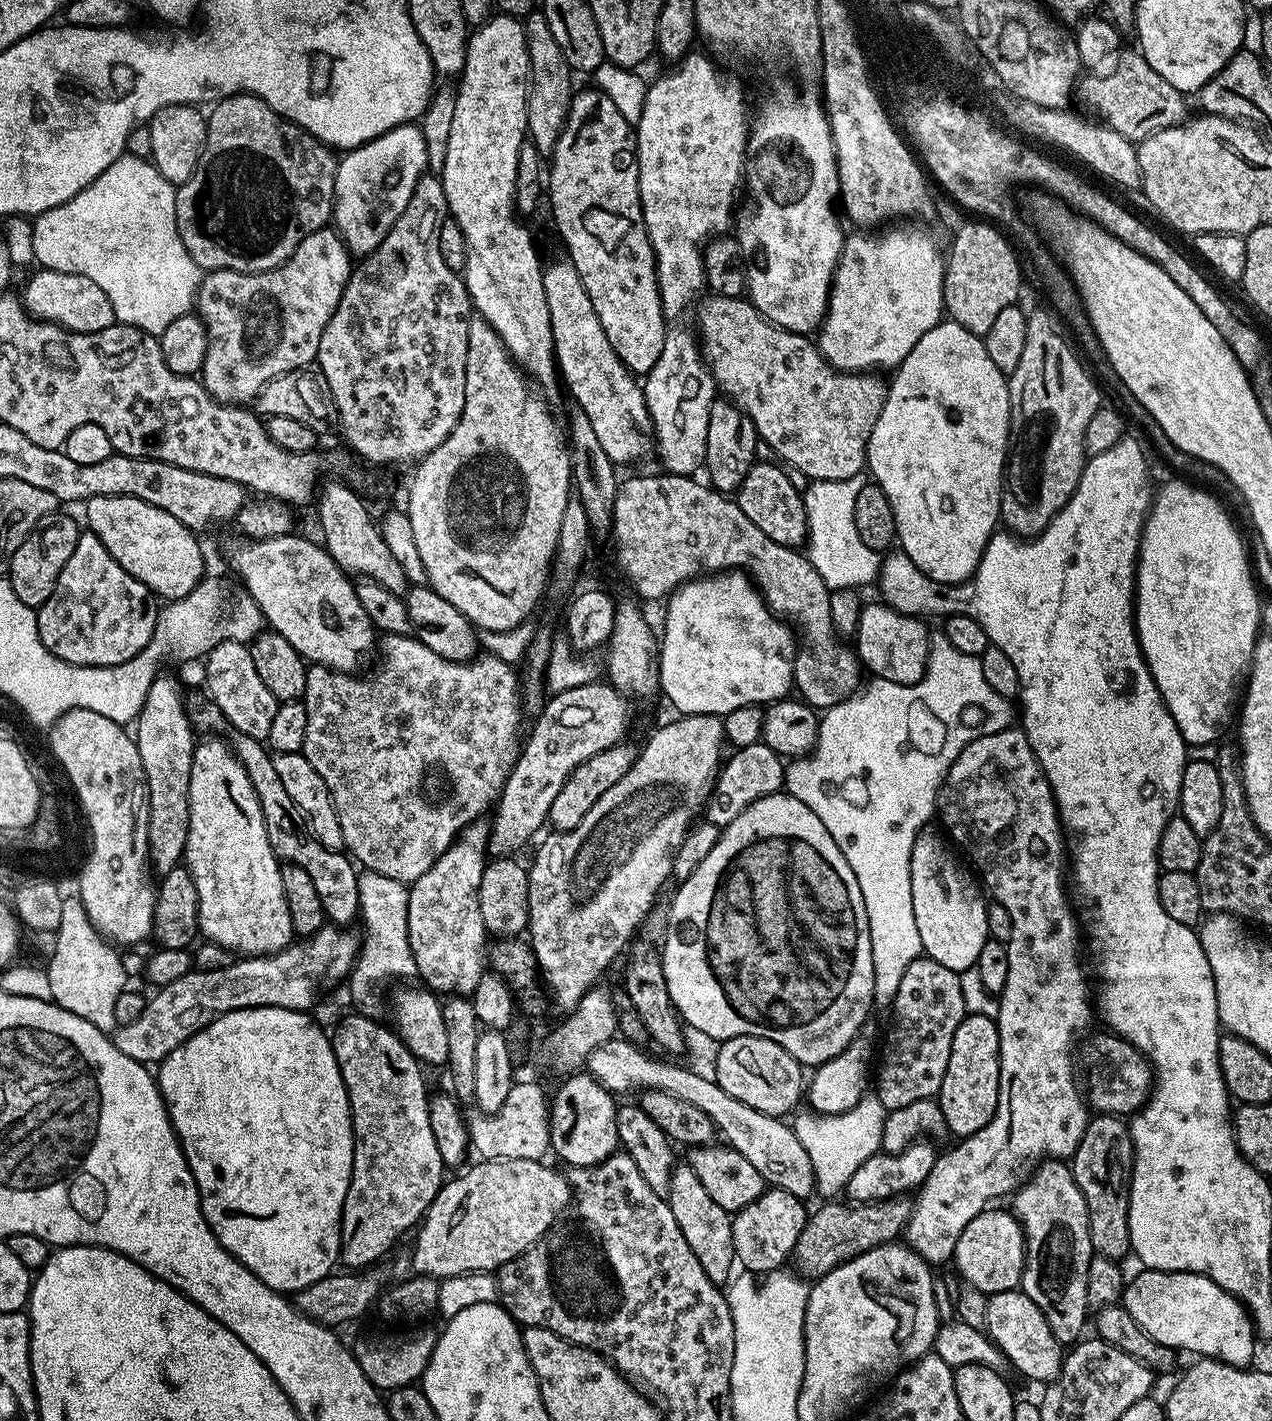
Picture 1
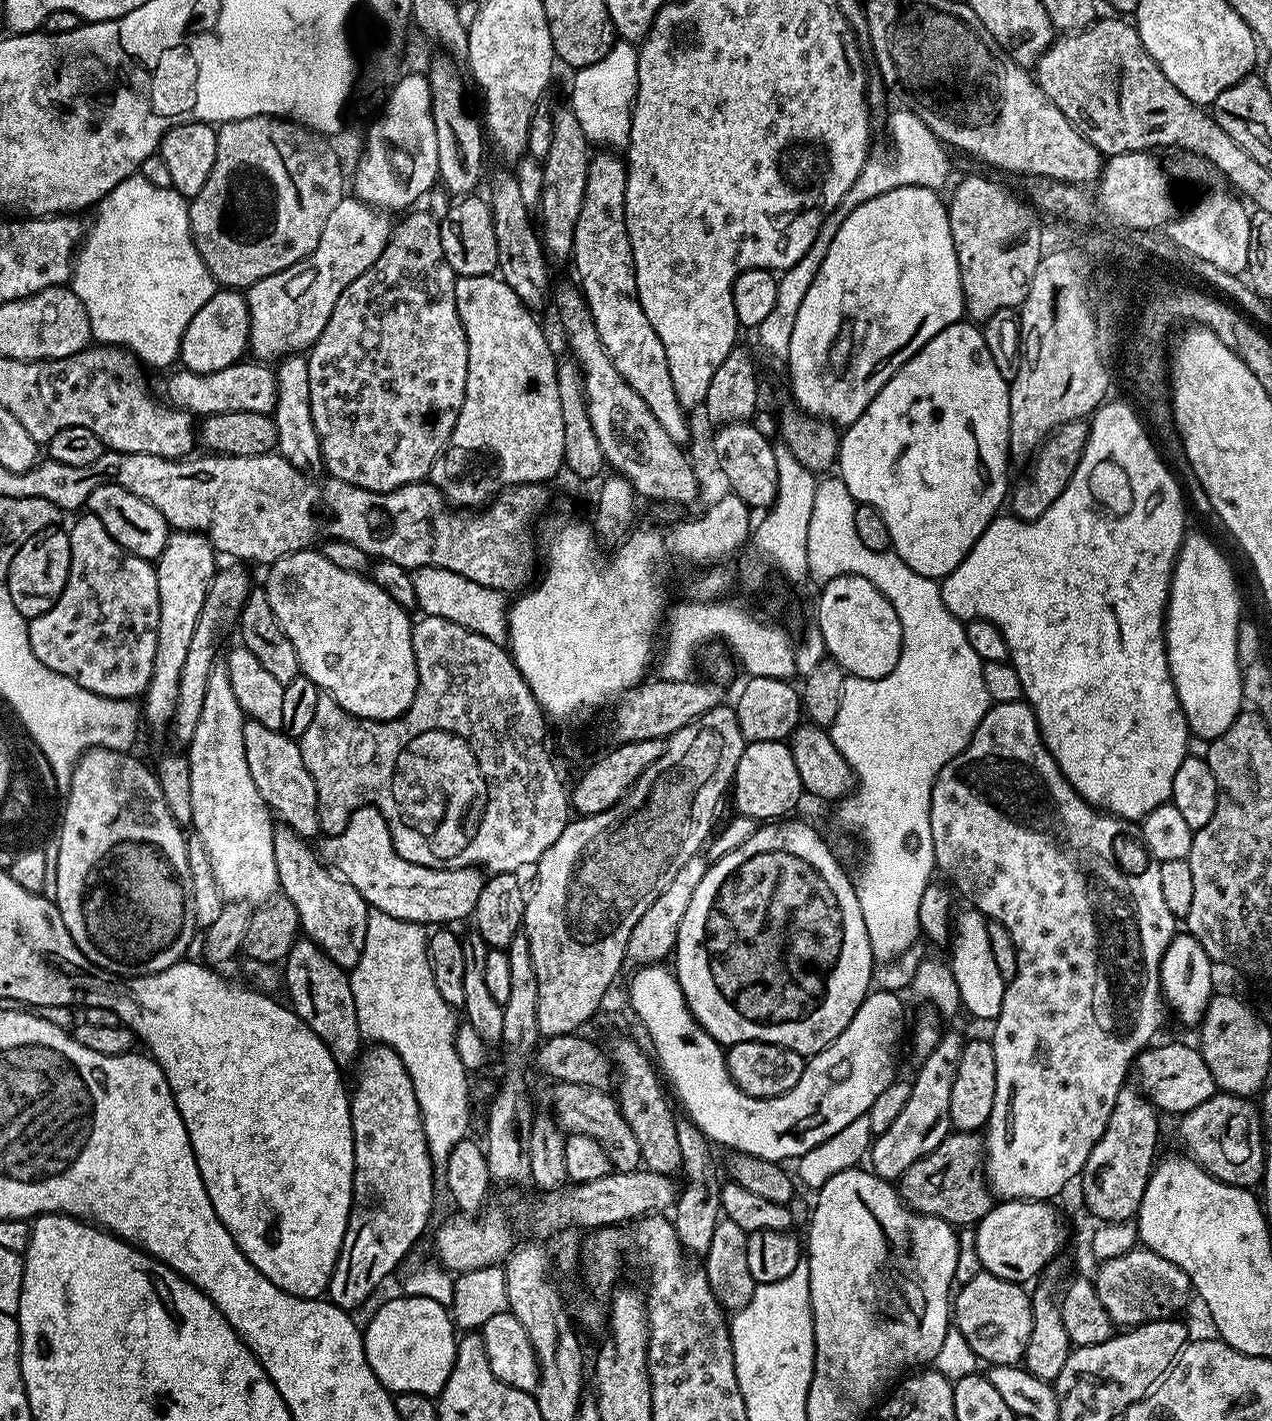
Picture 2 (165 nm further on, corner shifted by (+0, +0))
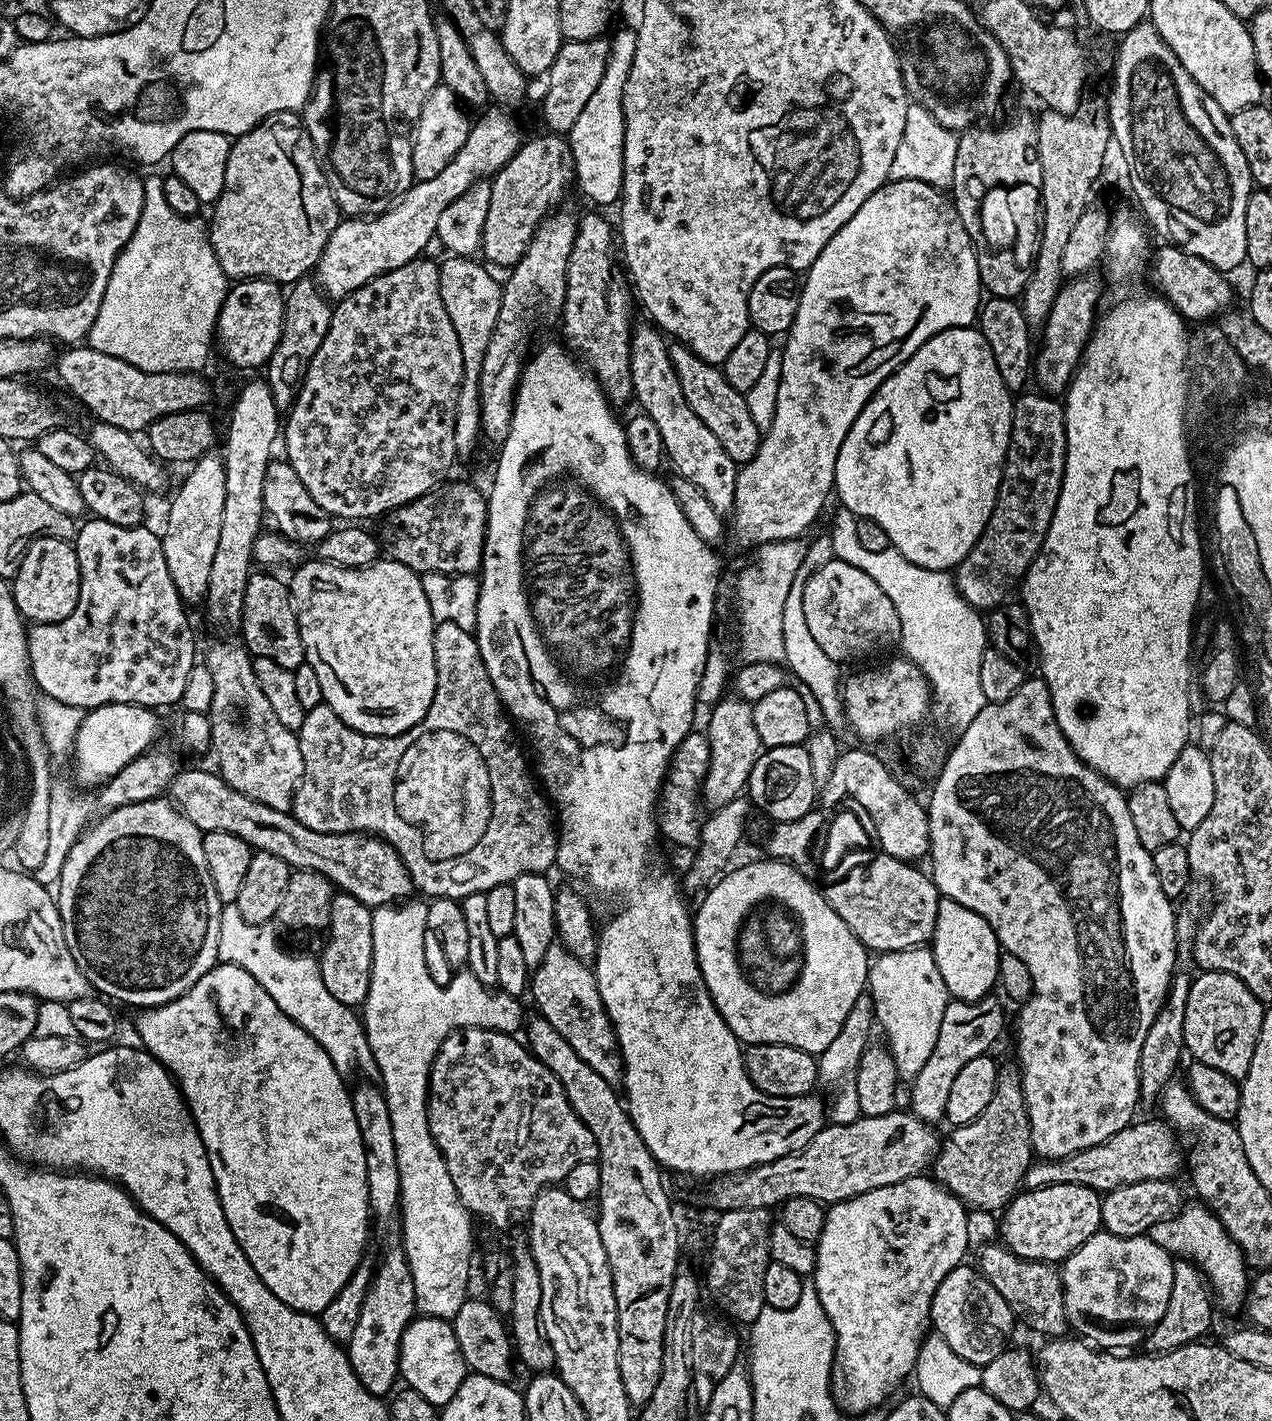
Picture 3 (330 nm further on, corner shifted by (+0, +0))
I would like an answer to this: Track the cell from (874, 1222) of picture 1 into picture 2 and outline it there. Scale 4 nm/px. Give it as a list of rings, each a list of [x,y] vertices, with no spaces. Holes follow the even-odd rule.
[[[953,1131],[926,1158],[918,1158],[901,1174],[898,1191],[905,1204],[922,1216],[942,1218],[950,1225],[975,1226],[994,1207],[994,1193],[984,1175],[986,1140],[975,1132]]]

